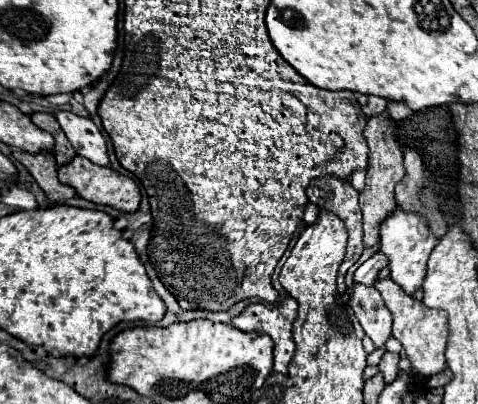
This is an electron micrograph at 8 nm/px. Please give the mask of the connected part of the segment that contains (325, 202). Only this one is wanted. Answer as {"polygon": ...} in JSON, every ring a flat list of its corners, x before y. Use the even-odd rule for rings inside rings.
{"polygon":[[320,176,308,184,306,196,318,208,330,210,336,216,340,216,340,220,346,224,346,230,350,234,348,246,346,246,346,256,338,270,338,292,344,294,344,290,346,290,344,276,346,276,348,268,354,266,364,252,362,214,360,214,360,206,358,206,358,192,352,188,352,184,348,180,340,180,336,176]]}

